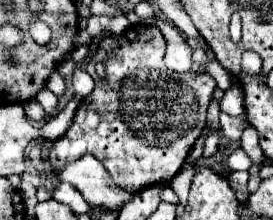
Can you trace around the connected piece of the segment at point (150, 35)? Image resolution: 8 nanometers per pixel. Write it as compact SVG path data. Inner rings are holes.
M134 25L122 35L110 35L98 43L94 55L86 59L86 73L94 77L96 87L82 99L70 129L54 141L48 155L54 169L84 153L92 153L106 167L114 183L128 193L170 181L182 169L206 125L206 109L216 81L204 71L170 71L162 61L164 51L166 39L156 25ZM118 45L122 47L122 55L106 61L106 79L102 81L96 75L94 59L104 59Z

